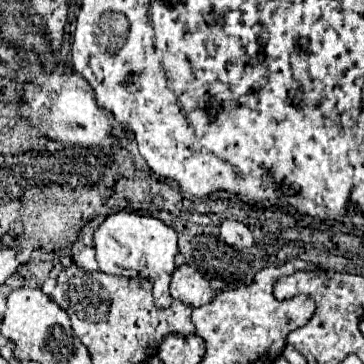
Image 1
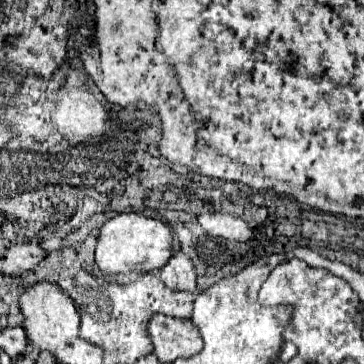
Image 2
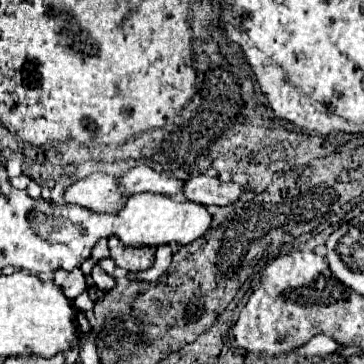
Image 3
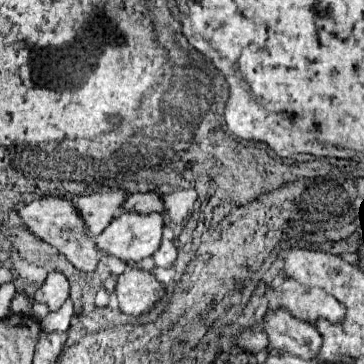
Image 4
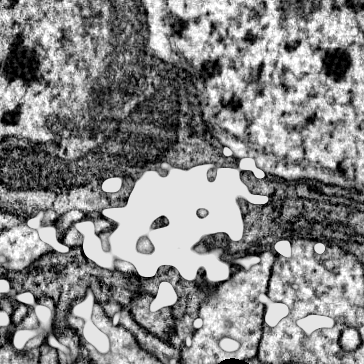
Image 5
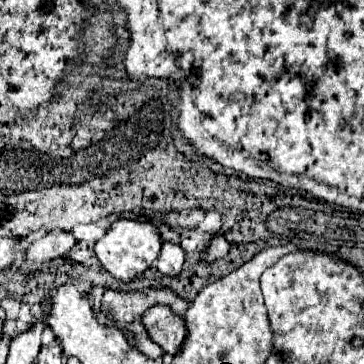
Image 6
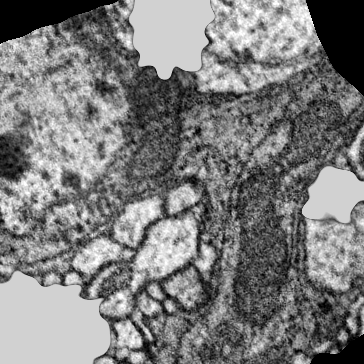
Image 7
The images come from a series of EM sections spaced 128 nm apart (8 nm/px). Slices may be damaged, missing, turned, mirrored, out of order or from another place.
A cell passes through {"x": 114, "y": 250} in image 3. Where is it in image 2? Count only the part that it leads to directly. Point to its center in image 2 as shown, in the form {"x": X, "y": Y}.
{"x": 174, "y": 338}

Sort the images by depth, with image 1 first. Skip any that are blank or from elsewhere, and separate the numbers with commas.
1, 2, 6, 5, 4, 7, 3

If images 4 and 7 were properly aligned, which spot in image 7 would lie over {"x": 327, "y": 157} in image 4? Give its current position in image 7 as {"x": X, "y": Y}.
{"x": 296, "y": 88}

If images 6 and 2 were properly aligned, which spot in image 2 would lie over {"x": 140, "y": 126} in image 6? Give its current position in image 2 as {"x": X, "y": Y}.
{"x": 140, "y": 126}

